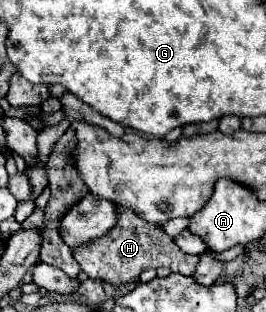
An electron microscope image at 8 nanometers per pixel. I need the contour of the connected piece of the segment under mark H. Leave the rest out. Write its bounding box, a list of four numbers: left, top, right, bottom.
[74,208,198,286]

